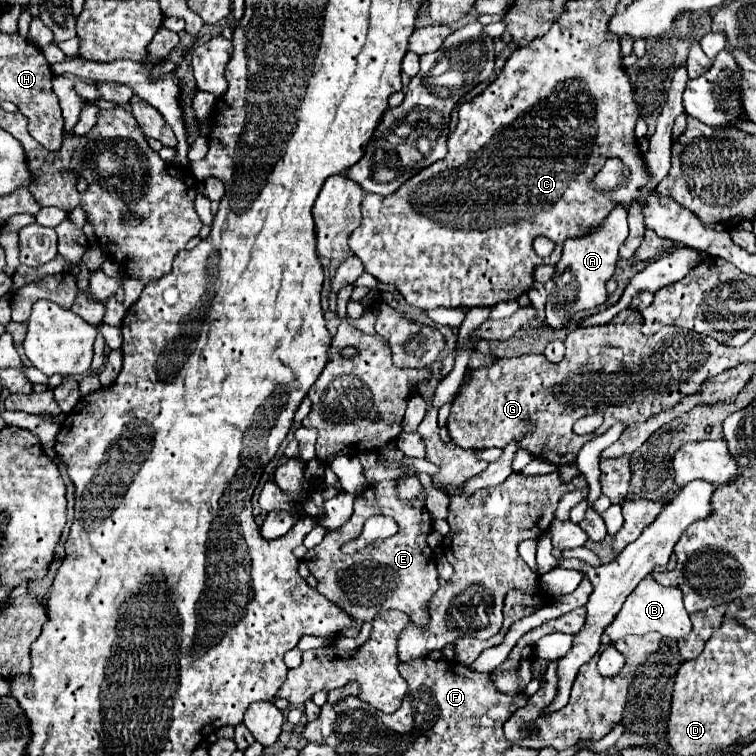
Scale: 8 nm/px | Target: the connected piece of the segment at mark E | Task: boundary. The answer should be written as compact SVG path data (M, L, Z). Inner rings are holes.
M395 480L369 484L361 494L357 494L351 520L337 532L327 532L319 546L307 550L305 562L309 566L309 572L317 578L317 590L355 618L355 626L347 628L343 636L355 638L365 622L373 622L379 610L389 608L411 614L413 622L421 626L429 622L425 606L439 588L439 574L435 568L433 550L427 546L427 536L433 530L433 518L425 506L425 498L427 492L421 490L421 496L411 502L403 502L397 496ZM375 514L391 516L399 526L397 534L387 540L375 540L359 552L343 554L341 546L355 540L361 534L367 518Z

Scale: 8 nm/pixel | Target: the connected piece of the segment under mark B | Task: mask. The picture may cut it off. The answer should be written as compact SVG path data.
M645 576L637 590L629 596L629 600L623 604L619 614L613 618L613 622L605 628L605 634L611 640L623 638L627 634L649 634L649 632L659 632L661 636L667 638L683 638L691 632L691 620L689 614L683 606L683 594L679 588L667 588L661 586L653 580L653 576Z

